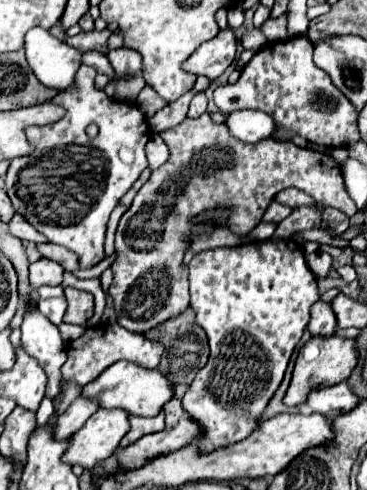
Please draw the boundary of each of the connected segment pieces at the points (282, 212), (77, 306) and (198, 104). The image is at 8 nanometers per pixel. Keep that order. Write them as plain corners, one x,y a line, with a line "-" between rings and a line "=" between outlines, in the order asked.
273,201
273,203
269,205
269,209
265,211
265,215
263,215
263,221
279,223
279,221
283,221
289,213
291,213
291,207
285,207
285,205
281,205
281,203
=
65,287
65,297
69,301
69,309
63,321
73,325
85,325
93,315
93,295
73,287
=
197,93
189,107
189,117
201,117
207,111
207,97
205,93

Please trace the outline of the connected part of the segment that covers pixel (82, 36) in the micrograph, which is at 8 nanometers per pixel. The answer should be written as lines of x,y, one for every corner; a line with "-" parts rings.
103,29
103,31
89,31
89,33
79,33
75,37
67,37
67,43
73,45
79,51
101,51
107,53
107,39
109,39
111,31

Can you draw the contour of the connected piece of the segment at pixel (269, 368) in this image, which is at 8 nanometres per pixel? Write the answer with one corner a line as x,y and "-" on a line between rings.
263,241
237,247
219,247
199,253
189,267
191,307
209,337
211,355
203,369
197,371
189,391
183,397
183,409
201,427
197,449
205,455
225,445
247,439
259,425
259,419
283,381
287,363
297,347
307,323
309,307
319,299
317,279
309,271
303,251
295,241

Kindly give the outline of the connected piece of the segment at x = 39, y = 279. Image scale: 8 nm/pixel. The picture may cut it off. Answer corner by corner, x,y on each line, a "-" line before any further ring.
41,259
37,263
31,263
31,267
29,267
31,287
39,289
43,285
61,285
63,273
65,273
63,267
55,261
49,261
49,259

